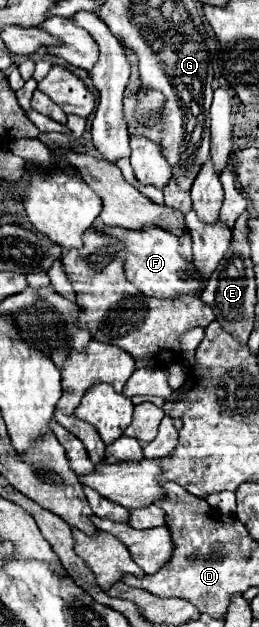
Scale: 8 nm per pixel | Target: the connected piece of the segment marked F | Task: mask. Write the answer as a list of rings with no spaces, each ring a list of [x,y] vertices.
[[[96,219],[94,229],[118,237],[126,243],[126,277],[148,297],[156,299],[184,299],[184,297],[198,297],[204,285],[202,273],[196,269],[192,259],[186,259],[180,253],[180,237],[166,233],[154,225],[146,225],[142,231],[130,231],[122,227],[108,227]]]

